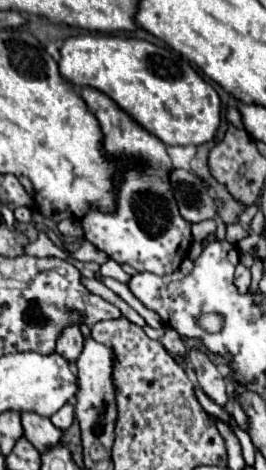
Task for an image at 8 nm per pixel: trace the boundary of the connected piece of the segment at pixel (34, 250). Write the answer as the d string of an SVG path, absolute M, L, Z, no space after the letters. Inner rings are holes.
M38 233L38 239L26 245L26 253L32 257L62 257L66 259L66 253L62 249L58 249L46 233Z

